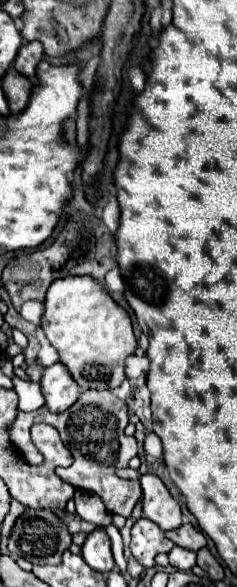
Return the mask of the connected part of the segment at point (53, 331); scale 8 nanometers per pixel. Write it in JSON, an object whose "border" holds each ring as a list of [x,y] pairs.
{"border":[[[67,276],[55,280],[47,290],[41,328],[57,348],[61,364],[67,366],[83,390],[111,390],[125,380],[125,360],[137,348],[131,318],[95,278]]]}

